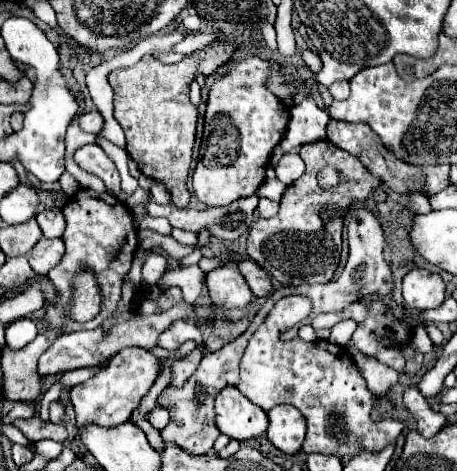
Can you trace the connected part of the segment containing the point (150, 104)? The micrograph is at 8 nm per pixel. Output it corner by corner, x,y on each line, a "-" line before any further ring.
209,45
205,53
195,53
179,63
145,65
139,62
133,67
115,69
107,77
115,93
113,117
125,131
127,153
133,157
145,177
161,181
167,187
171,203
179,209
185,209
191,199
185,181
189,175
197,125
197,107
189,101
189,83
197,73
215,73
217,67
231,59
233,51
233,45

